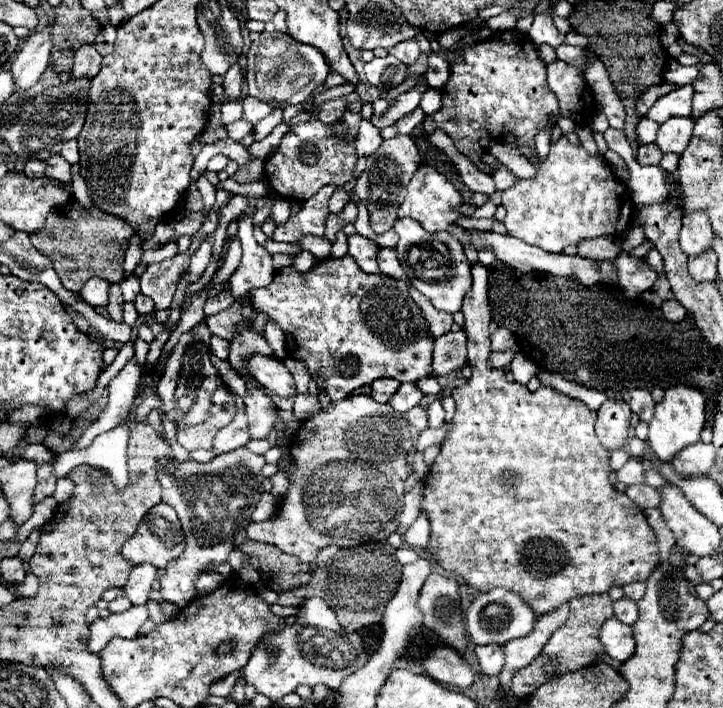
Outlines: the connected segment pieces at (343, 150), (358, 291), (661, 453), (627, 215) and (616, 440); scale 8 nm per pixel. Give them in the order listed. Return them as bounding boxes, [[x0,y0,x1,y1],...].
[[265,118,355,202],[249,254,433,402],[647,386,705,460],[501,136,633,252],[595,400,631,450]]

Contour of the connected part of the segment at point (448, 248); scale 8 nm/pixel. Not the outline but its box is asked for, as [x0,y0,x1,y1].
[395,218,471,312]

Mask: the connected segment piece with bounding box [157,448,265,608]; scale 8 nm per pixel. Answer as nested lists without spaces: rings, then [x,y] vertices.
[[[247,448],[219,454],[207,464],[199,464],[195,460],[177,462],[175,458],[161,458],[157,462],[157,478],[163,486],[163,502],[175,508],[185,532],[183,554],[167,564],[165,576],[161,578],[161,594],[165,600],[183,608],[197,596],[195,580],[207,572],[211,564],[225,562],[229,558],[235,532],[239,532],[245,520],[251,518],[251,512],[255,510],[263,492],[263,464],[263,456],[253,454]]]

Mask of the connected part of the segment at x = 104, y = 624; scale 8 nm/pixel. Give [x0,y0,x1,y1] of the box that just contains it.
[89,604,149,654]

